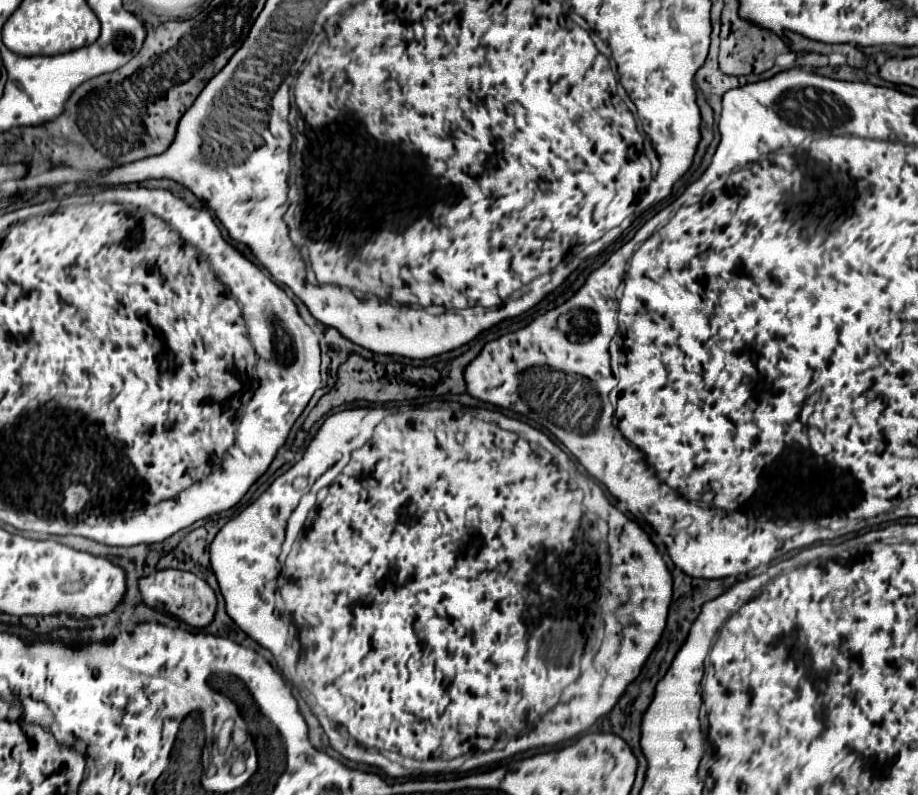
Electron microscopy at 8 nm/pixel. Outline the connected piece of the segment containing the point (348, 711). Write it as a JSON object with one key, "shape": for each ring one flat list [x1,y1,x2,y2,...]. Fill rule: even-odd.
{"shape":[[434,402,434,404,410,406,410,408,404,406,404,408,396,408,388,414,386,414,386,410,388,408,354,408,354,410,342,410,342,412,326,418,324,424,320,426,318,434,314,436,314,440,306,448,306,454,302,456,302,460,296,462,284,476,276,478,272,482,272,486,256,502,246,506,236,518,232,518,228,524,222,526,222,530,216,534,216,538,210,546,210,562,212,562,212,570,214,570,218,584,220,584,220,592,226,600,226,612,258,644,270,642,272,638,276,638,278,630,284,630,284,626,280,626,280,614,274,614,276,580,282,572,278,558,285,539,287,520,292,514,292,510,298,506,300,496,304,494,304,492,294,490,292,480,298,476,306,476,308,484,314,484,340,458,350,456,350,452,356,450,356,452,352,452,350,464,344,466,344,470,334,478,334,482,328,488,322,488,318,492,318,500,316,500,316,508,314,508,316,518,308,520,306,530,300,536,300,540,296,542,294,550,290,552,290,556,286,560,286,570,284,570,286,580,296,584,294,598,286,602,288,610,290,610,290,630,296,638,298,654,300,654,300,666,296,666,296,676,294,676,292,684,300,690,302,698,306,694,318,706,322,706,326,710,324,712,322,708,316,708,316,706,312,708,316,718,320,720,328,740,330,740,330,746,336,752,340,752,344,758,348,758,352,762,360,762,360,764,378,766,386,772,387,776,392,778,411,777,425,773,444,773,444,760,468,754,468,752,478,752,478,750,492,752,494,744,502,736,510,738,510,716,514,718,514,704,516,704,516,710,518,708,522,710,522,704,518,706,520,692,524,696,524,704,528,704,528,708,532,706,534,716,528,716,528,722,520,722,520,726,514,724,514,730,524,728,524,726,528,728,534,722,536,724,532,730,528,730,529,734,528,732,516,734,516,738,510,738,502,750,496,750,500,760,506,760,514,754,520,754,520,752,526,752,530,749,551,747,560,743,561,740,562,742,572,740,586,732,599,718,608,714,616,706,616,702,624,694,626,686,640,674,642,664,646,662,648,654,652,652,652,646,656,646,656,642,660,640,660,634,666,626,668,606,670,606,670,598,672,598,672,576,670,576,662,556,658,554,656,546,650,542,648,534,636,522,626,518,618,508,614,508,608,502,604,489,598,482,592,478,582,478,574,466,576,474,572,474,572,480,578,480,578,490,576,490,576,484,570,480,568,472,562,472,556,466,556,464,562,464,562,466,575,464,574,461,552,438,550,439,549,435,526,422,509,417,501,411,486,408,479,410,477,407,463,408,458,402,442,402,442,404],[580,490,584,503,581,524,580,500,578,500]]}

